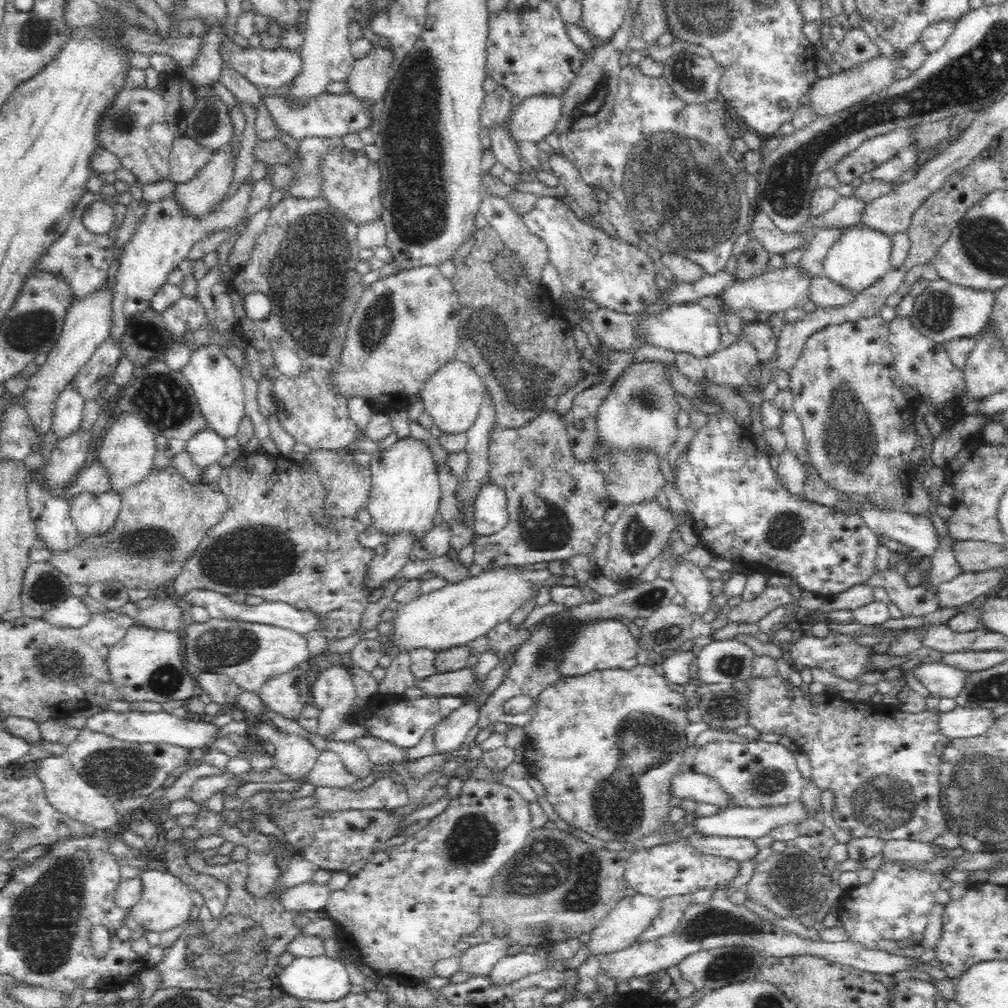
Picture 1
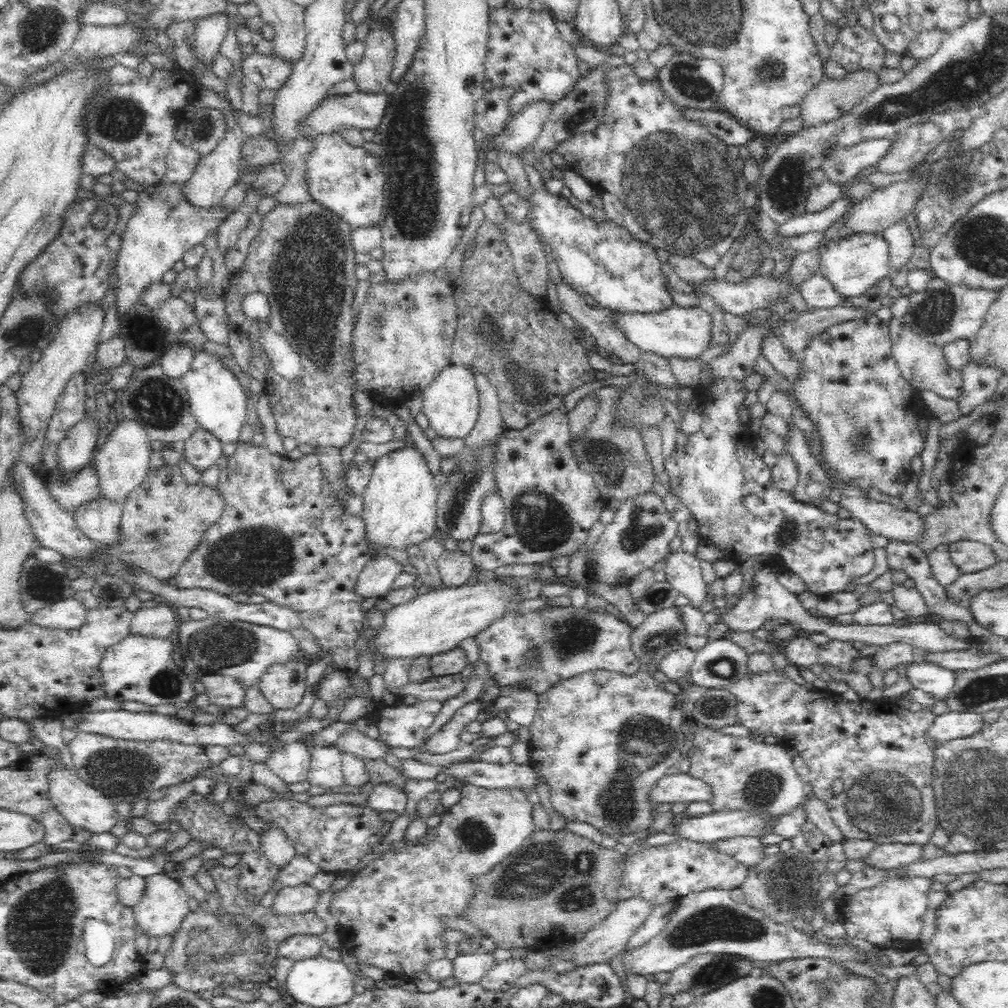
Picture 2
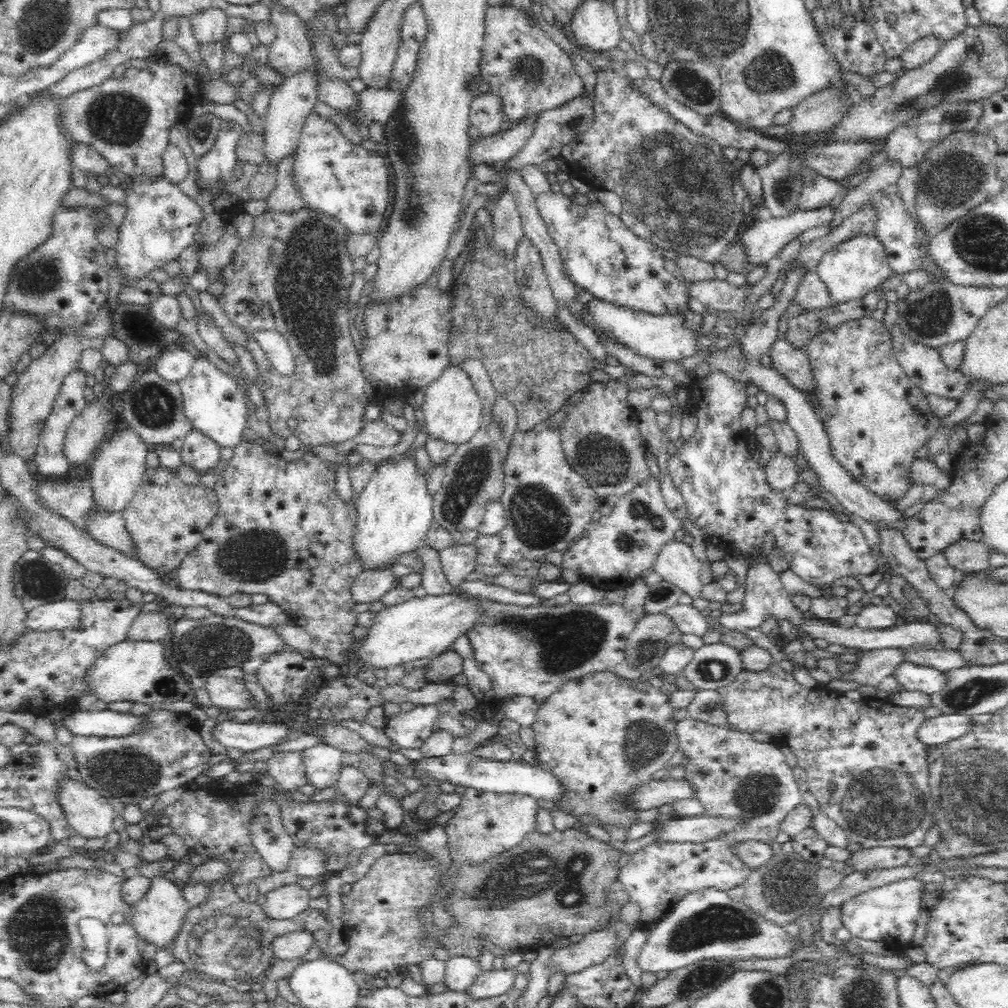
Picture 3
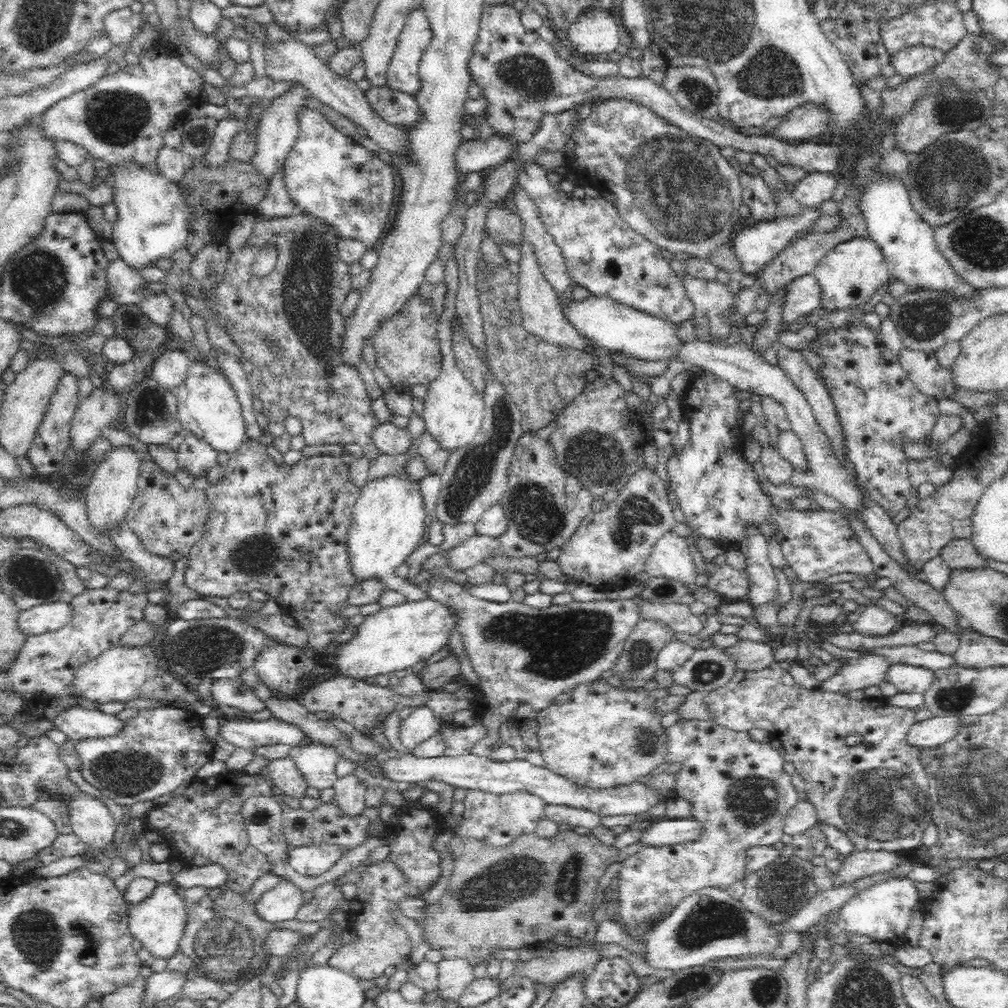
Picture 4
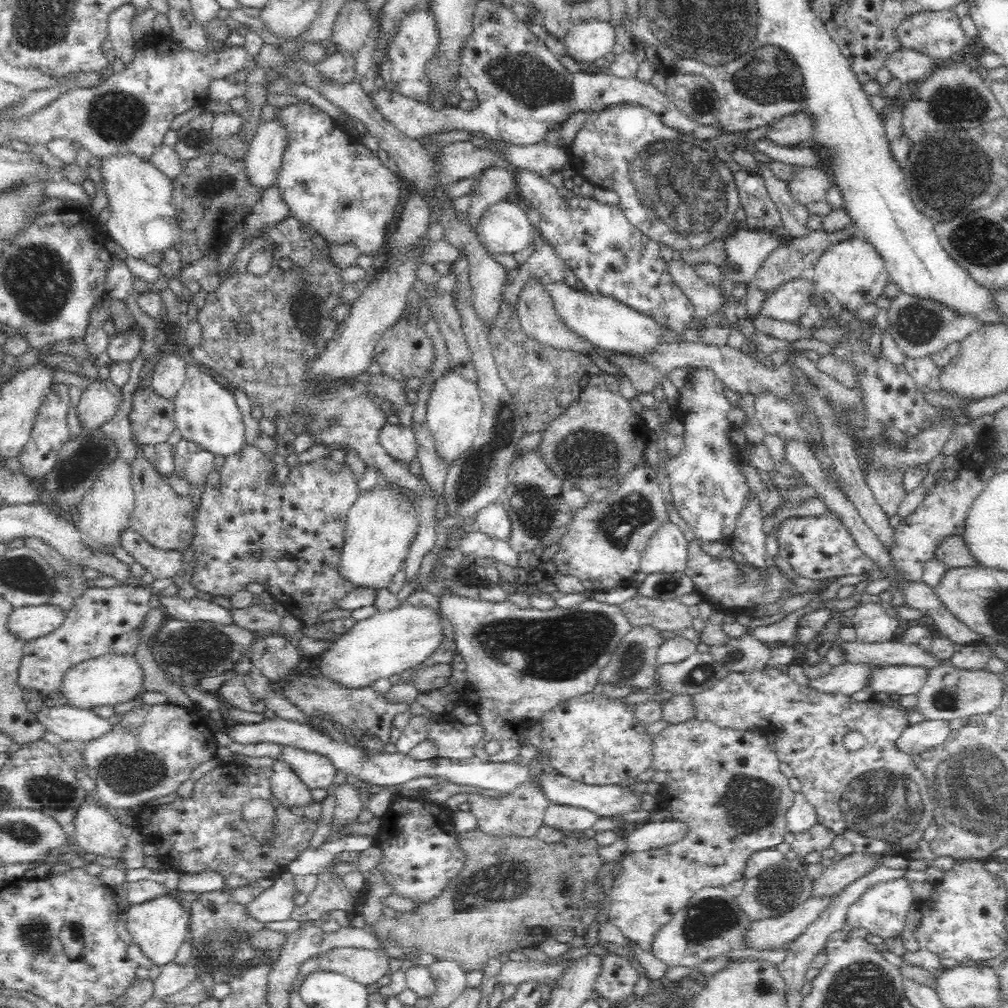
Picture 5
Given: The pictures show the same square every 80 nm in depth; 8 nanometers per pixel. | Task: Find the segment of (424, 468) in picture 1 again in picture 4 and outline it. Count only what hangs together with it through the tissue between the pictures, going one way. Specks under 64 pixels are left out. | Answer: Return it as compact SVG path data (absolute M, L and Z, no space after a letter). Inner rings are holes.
M401 473L367 483L361 488L350 517L346 543L349 571L356 581L377 580L383 588L403 594L408 602L430 598L424 588L408 583L394 573L424 536L426 510L418 481Z

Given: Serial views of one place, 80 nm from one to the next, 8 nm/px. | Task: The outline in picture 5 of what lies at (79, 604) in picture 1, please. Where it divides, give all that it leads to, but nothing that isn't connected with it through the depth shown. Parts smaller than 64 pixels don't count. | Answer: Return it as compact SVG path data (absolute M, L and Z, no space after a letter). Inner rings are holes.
M46 603L13 608L7 616L7 629L14 639L30 643L50 634L64 619L59 608Z

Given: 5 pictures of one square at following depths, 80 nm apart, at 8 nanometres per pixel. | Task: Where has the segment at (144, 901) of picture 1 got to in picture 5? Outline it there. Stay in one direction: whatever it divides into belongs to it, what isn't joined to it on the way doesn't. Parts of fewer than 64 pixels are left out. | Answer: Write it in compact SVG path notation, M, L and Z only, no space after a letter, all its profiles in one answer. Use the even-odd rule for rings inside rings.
M172 893L145 904L131 905L124 915L132 942L140 946L142 954L152 962L152 965L164 967L174 963L181 942L188 938L190 922L180 895Z

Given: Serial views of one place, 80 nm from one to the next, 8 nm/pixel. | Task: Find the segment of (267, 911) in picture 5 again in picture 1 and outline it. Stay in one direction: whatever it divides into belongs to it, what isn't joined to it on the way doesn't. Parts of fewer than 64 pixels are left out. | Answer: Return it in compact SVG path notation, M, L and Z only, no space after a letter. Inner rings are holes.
M311 881L286 889L279 897L278 905L284 911L294 914L301 914L303 911L318 911L323 913L330 893L327 886L322 886Z

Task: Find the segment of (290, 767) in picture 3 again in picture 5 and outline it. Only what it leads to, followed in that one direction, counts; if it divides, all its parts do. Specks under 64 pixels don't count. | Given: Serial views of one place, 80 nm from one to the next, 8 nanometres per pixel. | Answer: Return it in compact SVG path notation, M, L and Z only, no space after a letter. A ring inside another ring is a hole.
M275 760L271 766L270 774L270 792L272 796L284 807L306 808L314 804L310 789L291 771L291 768Z

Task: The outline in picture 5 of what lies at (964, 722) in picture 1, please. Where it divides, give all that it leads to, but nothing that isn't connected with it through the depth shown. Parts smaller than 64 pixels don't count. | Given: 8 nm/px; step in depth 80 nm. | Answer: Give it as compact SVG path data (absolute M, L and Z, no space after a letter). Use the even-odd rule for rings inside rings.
M924 720L909 724L895 740L895 747L902 754L919 755L942 744L950 732L952 730L946 720Z

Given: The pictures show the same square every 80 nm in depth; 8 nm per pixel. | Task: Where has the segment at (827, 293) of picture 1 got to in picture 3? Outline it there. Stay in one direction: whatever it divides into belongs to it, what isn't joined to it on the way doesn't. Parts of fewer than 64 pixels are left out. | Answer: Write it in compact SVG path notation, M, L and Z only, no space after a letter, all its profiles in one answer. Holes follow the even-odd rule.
M816 270L803 274L803 278L799 280L799 285L796 287L793 302L796 302L796 306L800 306L804 312L831 304L827 288Z

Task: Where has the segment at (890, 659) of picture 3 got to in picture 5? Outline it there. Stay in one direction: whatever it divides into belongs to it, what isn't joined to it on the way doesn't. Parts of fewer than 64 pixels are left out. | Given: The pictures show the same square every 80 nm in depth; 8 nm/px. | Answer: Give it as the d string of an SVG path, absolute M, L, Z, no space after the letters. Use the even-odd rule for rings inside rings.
M843 664L833 666L830 672L808 679L807 685L818 692L842 693L848 696L862 690L872 666L867 664Z

